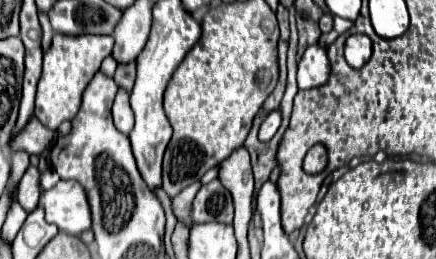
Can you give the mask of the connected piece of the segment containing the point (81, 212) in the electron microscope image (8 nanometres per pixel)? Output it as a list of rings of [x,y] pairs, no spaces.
[[[60,180],[52,190],[46,190],[40,198],[40,206],[46,210],[46,220],[72,236],[92,228],[92,212],[84,188],[76,180]]]

